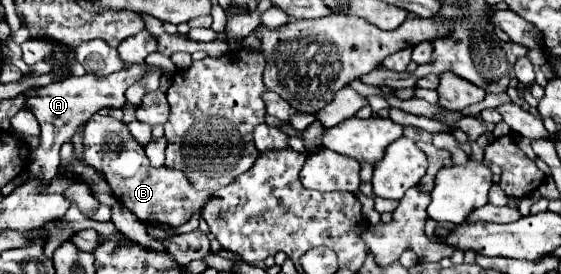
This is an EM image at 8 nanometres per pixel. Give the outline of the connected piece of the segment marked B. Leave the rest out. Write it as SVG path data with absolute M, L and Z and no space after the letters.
M94 114L84 130L84 162L100 170L110 184L116 200L128 208L144 224L160 224L178 228L186 224L194 212L198 212L212 192L196 190L182 170L172 168L152 168L142 144L134 140L128 126L112 116Z

